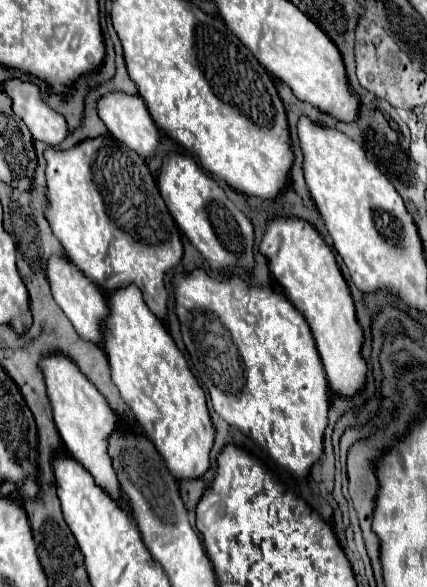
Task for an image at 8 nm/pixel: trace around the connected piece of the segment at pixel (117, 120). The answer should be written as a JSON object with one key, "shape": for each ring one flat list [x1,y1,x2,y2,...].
{"shape":[[111,91,107,95,103,95,97,101,97,113,101,117,101,121,107,125,107,131,121,143,125,143,129,149,137,151,141,157,151,157,157,149,159,143,159,129,155,127,143,99,139,95,127,95,127,93,119,93,119,91]]}

